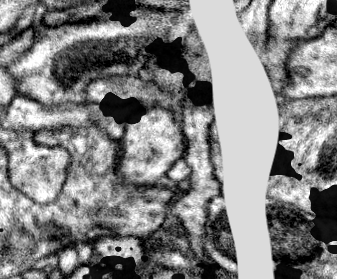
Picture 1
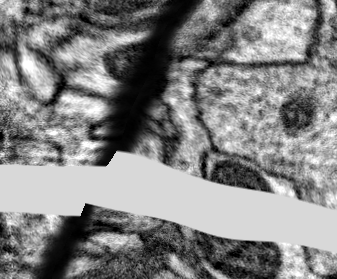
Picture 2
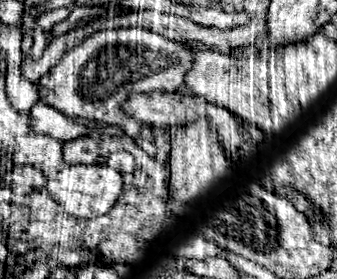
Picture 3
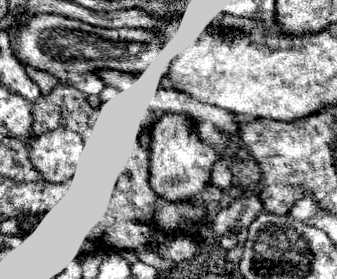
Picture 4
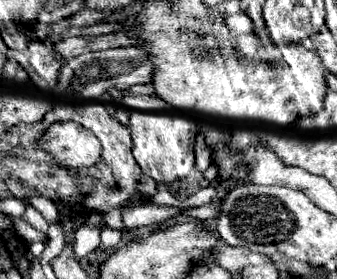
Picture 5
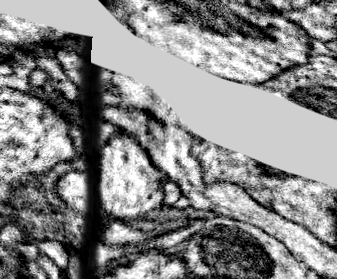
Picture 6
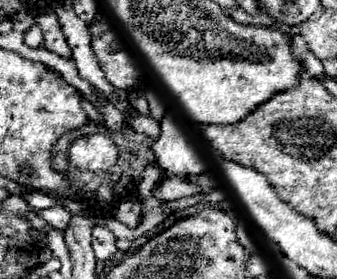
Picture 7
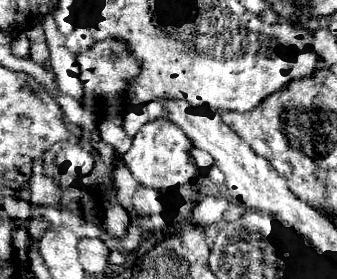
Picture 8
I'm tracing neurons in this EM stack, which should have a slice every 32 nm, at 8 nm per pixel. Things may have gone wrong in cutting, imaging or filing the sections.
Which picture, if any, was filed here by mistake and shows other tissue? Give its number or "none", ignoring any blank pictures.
none

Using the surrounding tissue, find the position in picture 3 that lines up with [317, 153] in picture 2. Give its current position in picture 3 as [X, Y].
[317, 177]

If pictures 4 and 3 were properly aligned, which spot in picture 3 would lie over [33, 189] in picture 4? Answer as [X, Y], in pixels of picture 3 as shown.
[56, 216]

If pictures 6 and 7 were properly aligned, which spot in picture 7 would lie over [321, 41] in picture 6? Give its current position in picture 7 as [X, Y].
[318, 60]

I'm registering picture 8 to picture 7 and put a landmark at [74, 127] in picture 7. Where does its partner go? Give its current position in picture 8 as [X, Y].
[53, 139]

